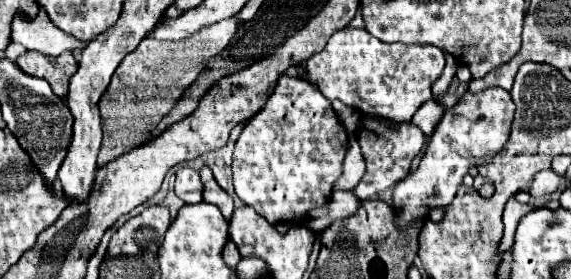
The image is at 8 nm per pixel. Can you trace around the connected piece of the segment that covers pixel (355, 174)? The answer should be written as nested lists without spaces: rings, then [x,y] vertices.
[[[353,137],[349,141],[349,149],[347,149],[347,155],[343,161],[343,175],[335,181],[335,189],[351,191],[359,183],[359,179],[363,177],[365,165],[367,163],[363,163],[363,153],[359,151],[359,141]]]

